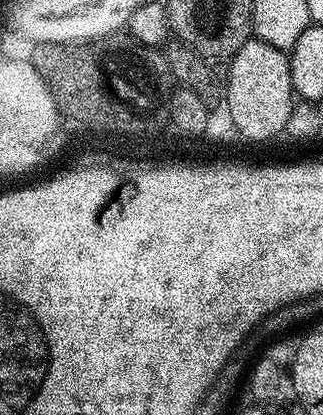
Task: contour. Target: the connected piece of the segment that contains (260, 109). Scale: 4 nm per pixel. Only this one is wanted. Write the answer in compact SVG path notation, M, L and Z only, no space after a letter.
M254 39L237 59L233 68L232 110L237 125L249 137L266 137L269 142L284 134L291 119L295 94L286 50L271 47L271 43Z

